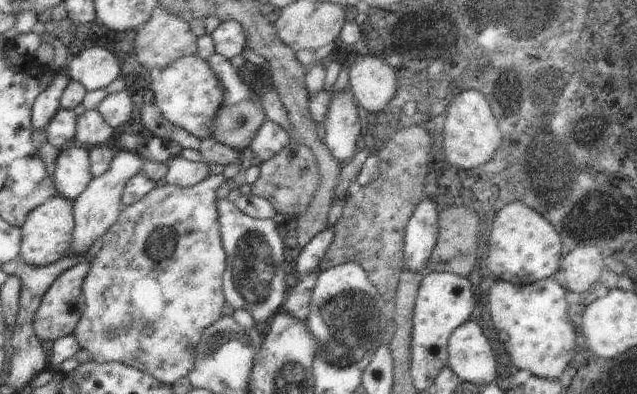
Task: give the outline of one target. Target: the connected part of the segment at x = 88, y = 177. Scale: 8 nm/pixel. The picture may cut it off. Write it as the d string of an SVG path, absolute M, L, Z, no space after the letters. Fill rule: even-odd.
M62 148L53 170L58 194L75 201L94 177L91 169L86 148Z

